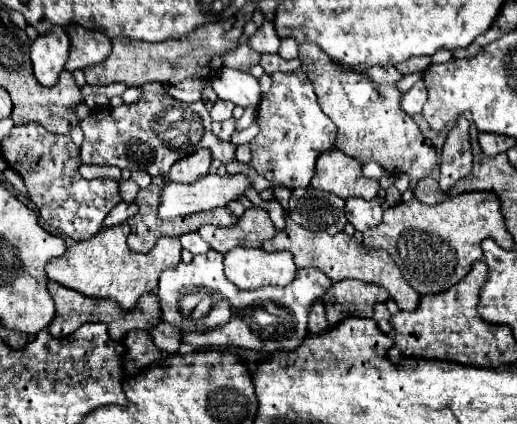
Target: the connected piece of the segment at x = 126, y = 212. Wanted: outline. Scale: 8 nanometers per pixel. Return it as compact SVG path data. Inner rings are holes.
M118 203L110 213L108 213L108 217L104 217L104 227L112 227L112 225L120 225L120 223L124 223L130 215L134 215L138 211L138 207L132 203Z

